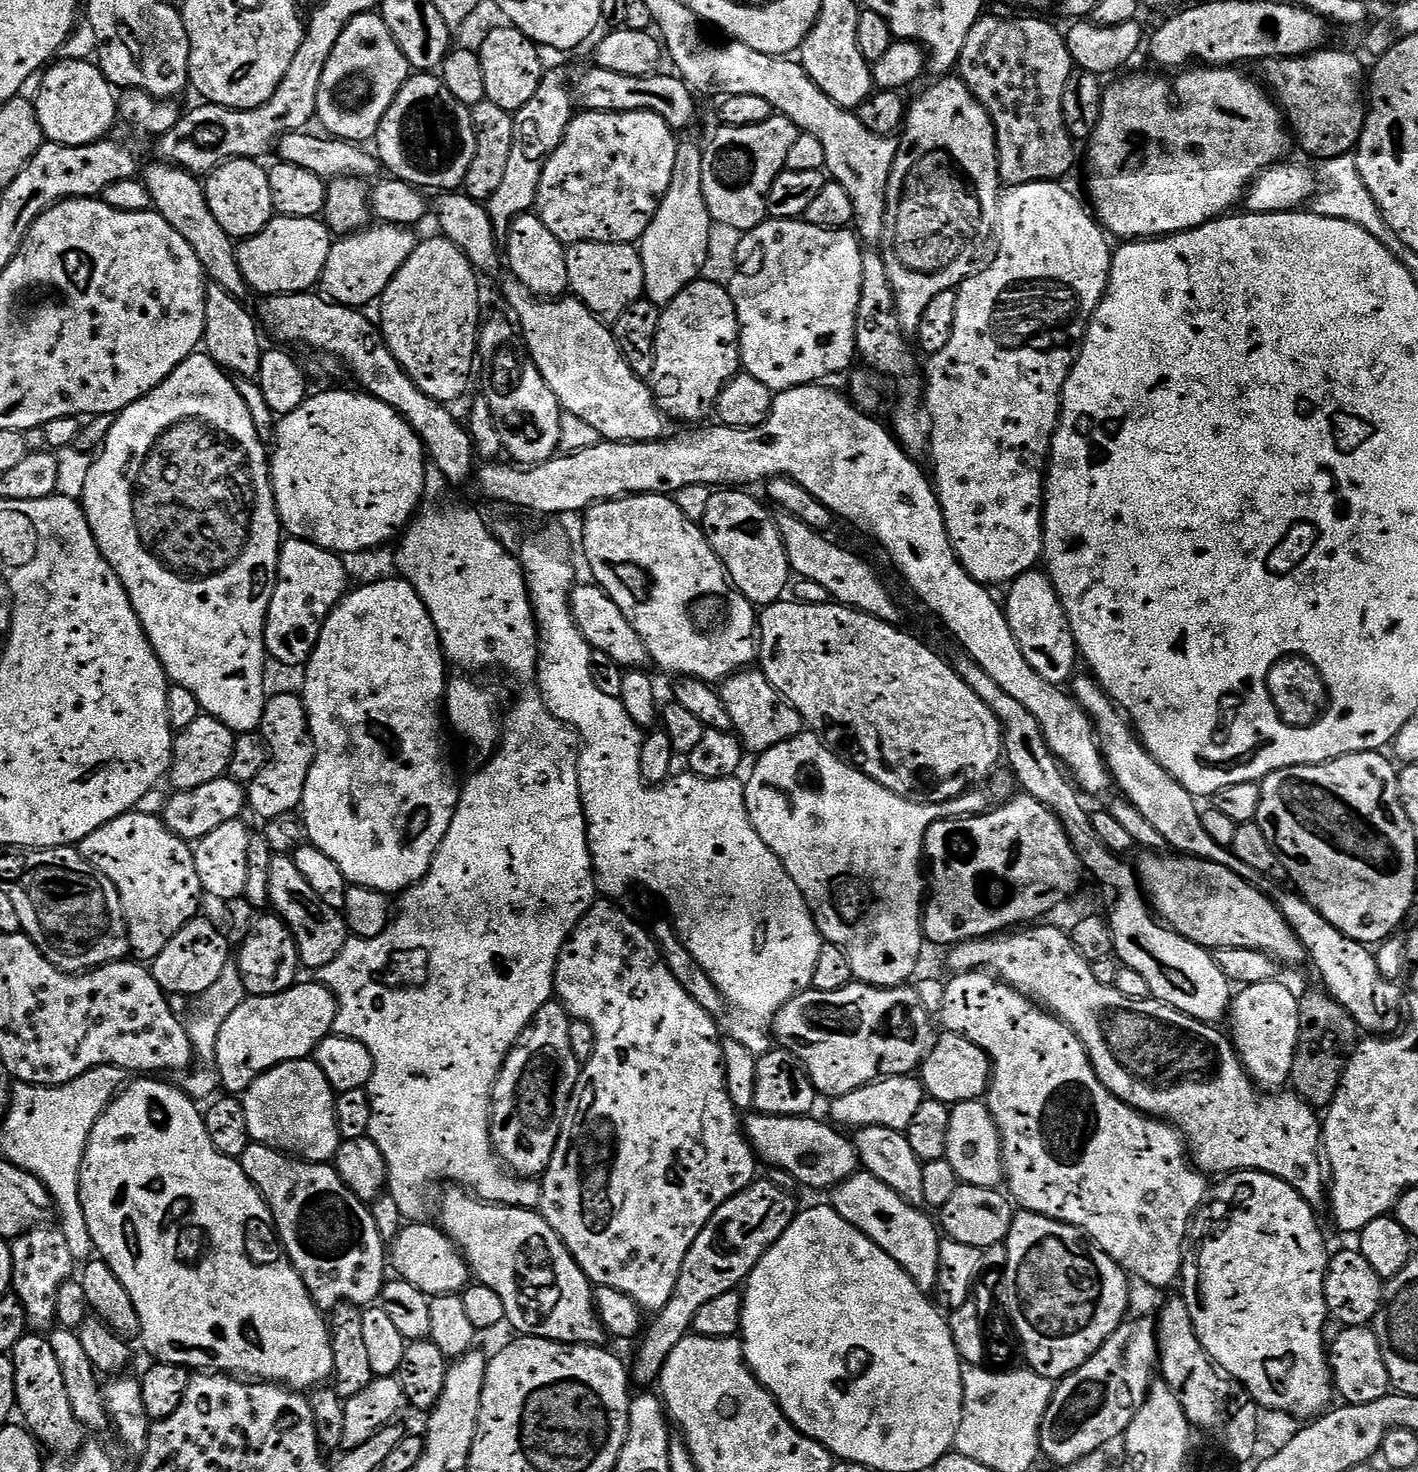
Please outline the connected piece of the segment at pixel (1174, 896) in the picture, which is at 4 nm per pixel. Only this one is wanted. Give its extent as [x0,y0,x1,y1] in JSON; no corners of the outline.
[1134,854,1306,964]

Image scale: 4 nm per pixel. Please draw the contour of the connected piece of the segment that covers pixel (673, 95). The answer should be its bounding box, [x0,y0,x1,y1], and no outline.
[574,66,696,130]

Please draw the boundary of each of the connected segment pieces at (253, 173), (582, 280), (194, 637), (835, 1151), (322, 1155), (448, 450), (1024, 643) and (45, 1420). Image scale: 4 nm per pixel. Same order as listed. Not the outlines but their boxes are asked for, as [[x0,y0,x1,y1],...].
[[204,160,274,242],[566,242,644,322],[82,354,282,734],[743,1114,861,1190],[242,1059,342,1164],[258,291,474,484],[1002,571,1078,686],[10,1335,86,1454]]

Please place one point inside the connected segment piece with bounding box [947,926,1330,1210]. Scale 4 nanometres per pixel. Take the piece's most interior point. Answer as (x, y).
(1163, 1063)

